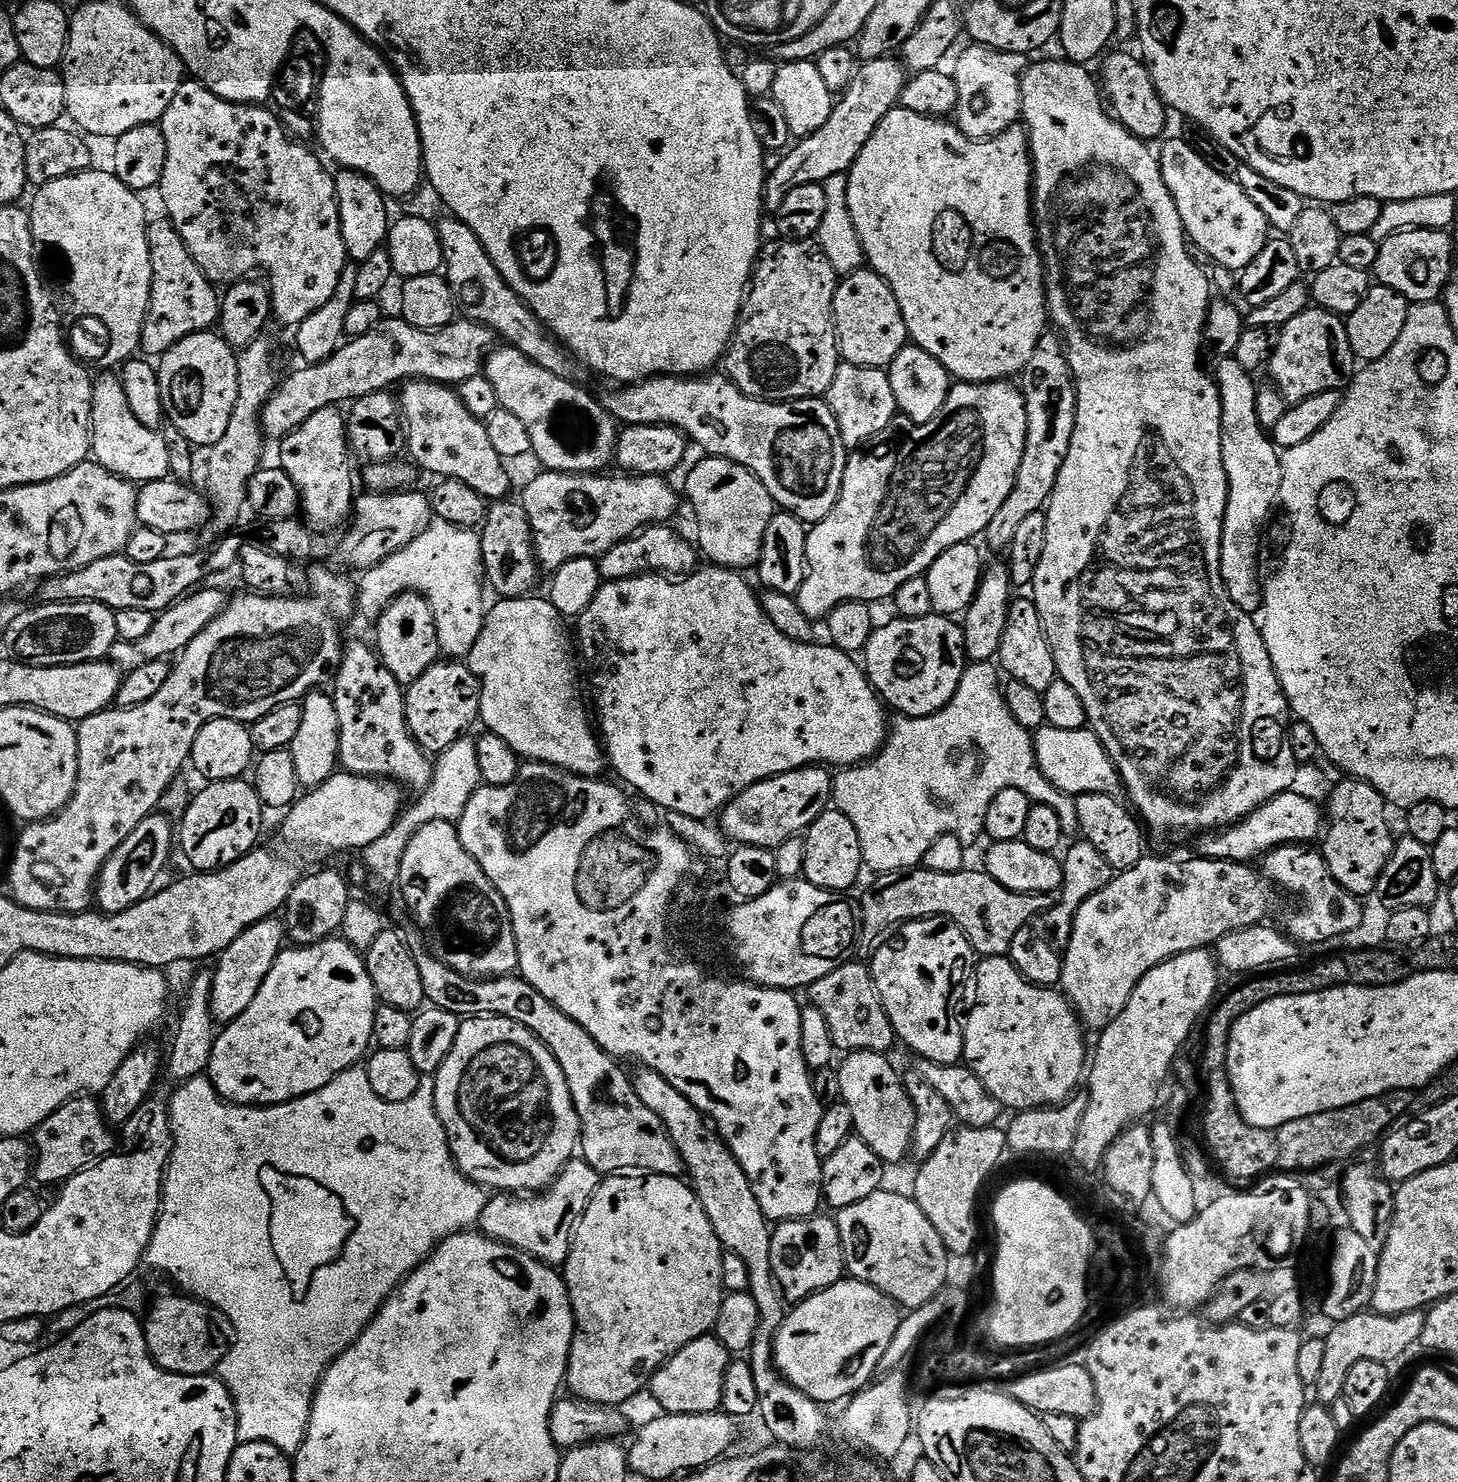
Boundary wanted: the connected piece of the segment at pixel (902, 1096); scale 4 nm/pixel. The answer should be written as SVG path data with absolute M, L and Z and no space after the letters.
M849 1052L843 1059L838 1064L842 1082L840 1099L850 1106L850 1114L854 1114L855 1135L860 1136L862 1142L866 1142L866 1146L884 1160L885 1165L892 1166L899 1160L909 1159L916 1108L904 1088L901 1073L896 1073L887 1055L878 1052Z

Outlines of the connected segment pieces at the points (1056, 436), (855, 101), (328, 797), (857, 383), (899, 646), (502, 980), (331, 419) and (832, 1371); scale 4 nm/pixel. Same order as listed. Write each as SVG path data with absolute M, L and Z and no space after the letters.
M1046 332L1035 347L1034 354L1020 375L1020 389L1026 402L1027 438L1019 464L1014 490L984 533L989 550L1000 555L1012 544L1014 531L1027 515L1041 511L1052 496L1057 474L1069 453L1076 421L1076 384L1069 366L1067 349L1057 334Z
M883 56L861 63L852 77L852 83L835 101L826 126L814 134L797 139L777 159L781 160L777 162L776 169L767 173L764 181L765 213L774 214L778 206L782 206L782 198L786 198L790 190L798 190L798 186L823 184L830 178L845 175L858 154L862 154L862 146L870 142L870 134L879 128L882 118L886 118L891 108L899 105L905 83L906 68L899 59Z
M338 770L326 782L305 791L287 809L285 816L288 817L280 828L280 836L292 856L299 852L312 856L315 852L348 852L351 848L363 850L394 826L406 804L403 794L401 785L393 781L374 776L354 776Z
M841 363L826 393L826 402L838 422L842 442L849 450L859 449L871 442L879 432L888 432L893 423L891 420L898 416L894 390L890 386L887 371L882 368Z
M935 614L893 619L873 631L862 653L862 667L876 695L901 716L929 716L948 708L966 667L963 627L955 619Z
M421 951L418 956L418 974L422 974L422 986L424 995L435 1007L442 1010L450 1010L450 1014L461 1018L471 1018L474 1016L505 1016L507 1020L513 1020L522 1025L526 1030L530 1030L537 1038L544 1043L554 1054L558 1066L562 1066L562 1074L570 1086L572 1101L576 1107L576 1113L580 1119L580 1148L582 1158L594 1170L601 1174L628 1174L635 1170L640 1174L659 1174L661 1176L674 1176L677 1178L685 1175L684 1163L676 1149L676 1143L670 1138L662 1118L654 1114L643 1104L642 1098L632 1085L632 1076L624 1073L621 1061L615 1059L574 1018L562 1014L550 998L538 994L530 982L526 982L523 976L513 974L510 976L497 976L495 978L477 978L474 976L463 976L458 974L450 966L446 966L441 960L437 960L431 951Z
M336 406L318 410L310 414L296 431L279 441L279 467L290 474L300 495L303 519L307 527L317 533L328 532L331 528L343 529L349 523L358 495L352 481L353 457L348 447L348 425L345 413L340 411Z
M851 1278L799 1301L776 1331L774 1364L778 1372L821 1406L841 1403L866 1388L902 1319L901 1309L893 1300L883 1301L888 1312L876 1312L880 1303L874 1286Z

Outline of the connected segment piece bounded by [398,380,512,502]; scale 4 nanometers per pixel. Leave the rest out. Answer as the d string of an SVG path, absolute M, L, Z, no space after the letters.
M410 380L400 390L398 399L408 433L406 452L421 469L433 472L436 478L466 482L466 486L478 490L489 502L503 500L511 493L509 465L494 450L487 423L466 410L455 387L435 384L433 380Z

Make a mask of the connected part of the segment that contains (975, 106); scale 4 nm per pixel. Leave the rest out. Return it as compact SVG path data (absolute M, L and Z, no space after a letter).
M970 44L957 58L954 70L952 69L959 100L954 120L964 136L971 140L992 139L1021 119L1020 81L1029 64L1029 57L1025 53L998 51L977 44Z

